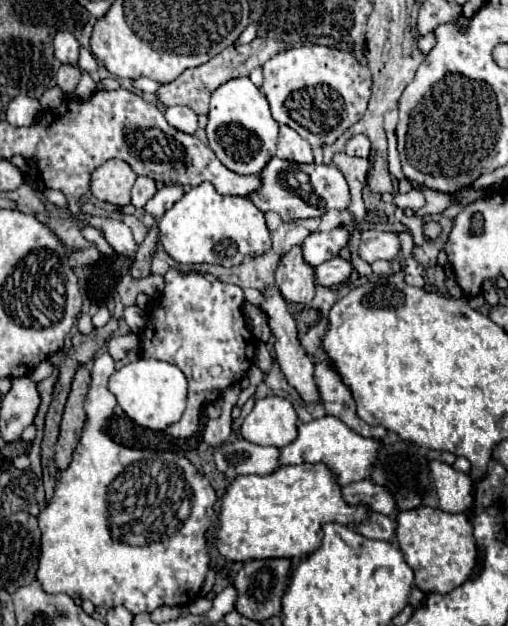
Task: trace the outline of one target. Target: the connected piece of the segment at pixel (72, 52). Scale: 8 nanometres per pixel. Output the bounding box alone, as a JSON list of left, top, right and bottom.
[53,32,79,64]

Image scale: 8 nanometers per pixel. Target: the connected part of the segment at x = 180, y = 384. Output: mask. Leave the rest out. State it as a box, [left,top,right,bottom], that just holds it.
[109,358,187,430]

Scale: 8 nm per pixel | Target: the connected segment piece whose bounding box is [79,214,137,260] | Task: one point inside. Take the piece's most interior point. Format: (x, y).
(116, 233)

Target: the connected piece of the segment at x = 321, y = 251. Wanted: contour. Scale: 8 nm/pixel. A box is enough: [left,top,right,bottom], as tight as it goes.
[301,228,349,266]

